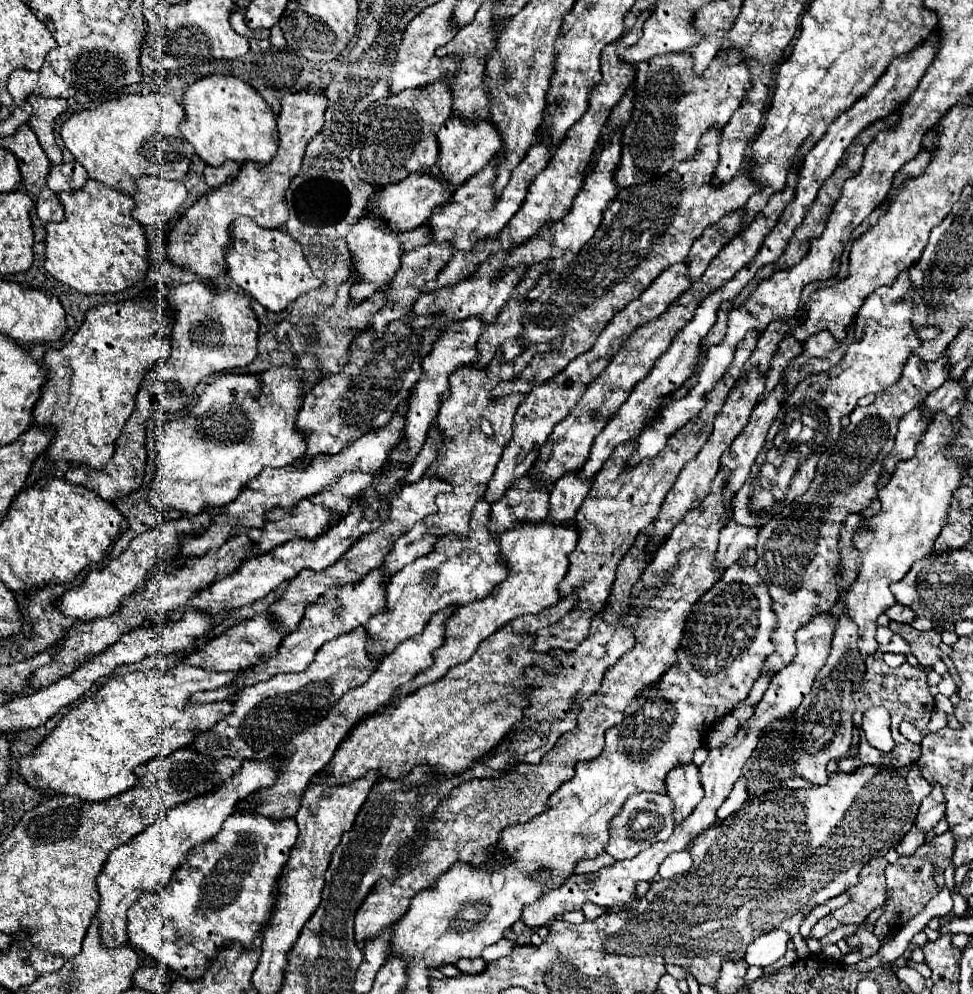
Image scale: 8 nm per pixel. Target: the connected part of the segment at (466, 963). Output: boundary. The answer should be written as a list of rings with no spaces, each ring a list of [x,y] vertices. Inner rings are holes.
[[[462,958],[456,968],[460,968],[464,974],[480,974],[484,972],[486,968],[486,962],[482,958],[476,958],[476,960],[470,960],[470,958]]]

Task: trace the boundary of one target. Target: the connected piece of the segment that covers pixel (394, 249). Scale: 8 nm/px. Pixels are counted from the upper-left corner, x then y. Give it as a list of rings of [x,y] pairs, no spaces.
[[[362,216],[360,222],[356,222],[356,226],[352,226],[352,230],[348,232],[346,244],[348,244],[350,256],[352,256],[352,276],[356,278],[356,284],[352,284],[350,304],[358,306],[368,296],[372,296],[374,292],[384,288],[386,282],[390,282],[390,278],[394,278],[394,274],[400,266],[402,246],[400,246],[398,234],[390,232],[384,226],[384,222],[376,216]]]

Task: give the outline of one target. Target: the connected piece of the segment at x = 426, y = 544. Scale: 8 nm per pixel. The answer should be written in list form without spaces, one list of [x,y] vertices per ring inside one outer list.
[[[418,522],[408,534],[402,534],[394,542],[392,550],[386,554],[384,564],[382,564],[386,578],[390,578],[392,574],[402,570],[406,564],[414,562],[416,558],[428,554],[428,550],[432,550],[432,544],[438,540],[438,536],[428,534],[426,530],[428,526],[424,522]]]

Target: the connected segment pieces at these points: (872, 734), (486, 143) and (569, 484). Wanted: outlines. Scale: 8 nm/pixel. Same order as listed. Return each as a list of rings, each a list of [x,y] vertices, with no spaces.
[[[870,708],[864,712],[862,730],[872,748],[888,754],[894,750],[894,740],[890,734],[890,714],[884,708]]]
[[[450,118],[440,126],[438,130],[438,178],[446,182],[448,186],[460,186],[468,182],[472,176],[476,176],[500,150],[500,134],[496,134],[496,128],[488,122],[482,120],[474,126],[468,126],[460,122],[458,118]]]
[[[566,474],[550,490],[548,518],[552,524],[568,524],[576,516],[580,504],[588,494],[590,480],[578,478],[578,474]]]

